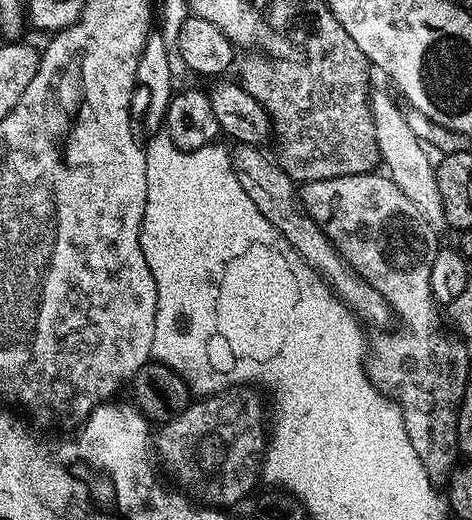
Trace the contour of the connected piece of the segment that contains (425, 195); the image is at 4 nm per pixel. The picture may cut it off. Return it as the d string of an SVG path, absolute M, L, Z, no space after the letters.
M382 90L373 91L370 94L370 111L376 128L378 154L384 166L386 162L385 173L404 192L404 196L408 196L408 200L412 200L412 204L416 204L418 213L427 222L431 224L445 223L444 204L440 200L435 163L433 161L430 163L430 158L426 155L425 148L418 143L418 138L414 135L409 120L398 111L397 104Z

